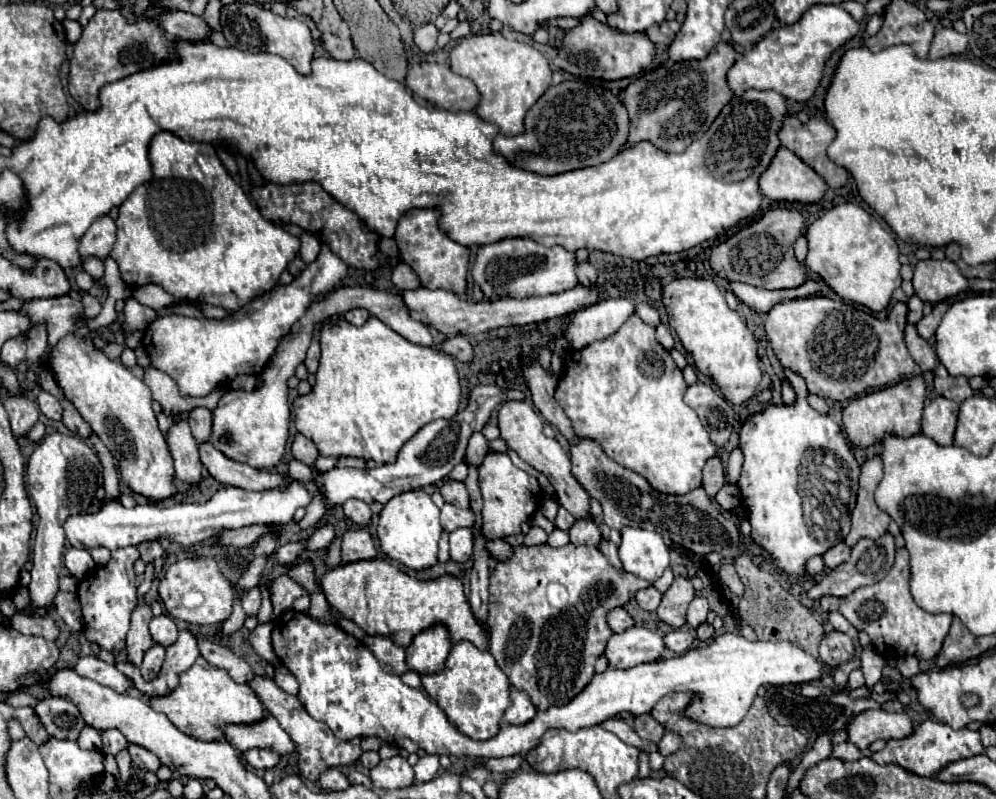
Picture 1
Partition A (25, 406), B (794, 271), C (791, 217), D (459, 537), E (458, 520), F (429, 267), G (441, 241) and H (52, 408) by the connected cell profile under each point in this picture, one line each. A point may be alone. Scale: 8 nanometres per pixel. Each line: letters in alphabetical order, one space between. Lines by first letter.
A
B C
D
E
F G
H

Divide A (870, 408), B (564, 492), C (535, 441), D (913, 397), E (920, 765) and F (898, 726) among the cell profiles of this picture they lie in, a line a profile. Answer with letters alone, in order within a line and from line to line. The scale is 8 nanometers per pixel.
A D
B C
E
F

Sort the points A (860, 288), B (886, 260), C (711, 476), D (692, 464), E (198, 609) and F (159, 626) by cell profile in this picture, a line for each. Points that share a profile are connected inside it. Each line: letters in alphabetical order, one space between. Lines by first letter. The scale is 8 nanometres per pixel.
A B
C
D
E
F

